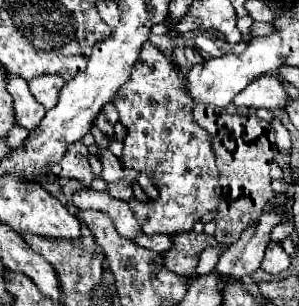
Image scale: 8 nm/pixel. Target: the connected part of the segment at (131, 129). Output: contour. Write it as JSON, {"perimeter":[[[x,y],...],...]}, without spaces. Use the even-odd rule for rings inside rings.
{"perimeter":[[[144,42],[130,80],[116,92],[112,102],[118,108],[120,122],[128,128],[124,152],[120,156],[126,174],[122,180],[108,184],[106,192],[130,202],[130,182],[136,180],[138,172],[152,172],[156,174],[160,198],[148,202],[148,206],[132,206],[144,234],[178,234],[192,230],[206,212],[216,208],[214,188],[218,182],[218,170],[208,132],[194,124],[190,100],[186,100],[186,92],[182,92],[182,76],[152,42]]]}

